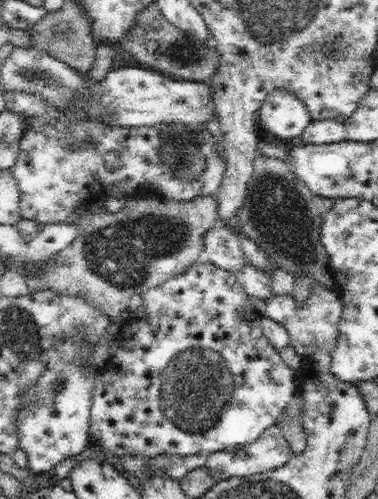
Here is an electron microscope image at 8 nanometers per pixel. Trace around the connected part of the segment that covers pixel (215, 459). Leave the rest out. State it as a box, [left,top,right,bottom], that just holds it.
[204,424,293,482]

